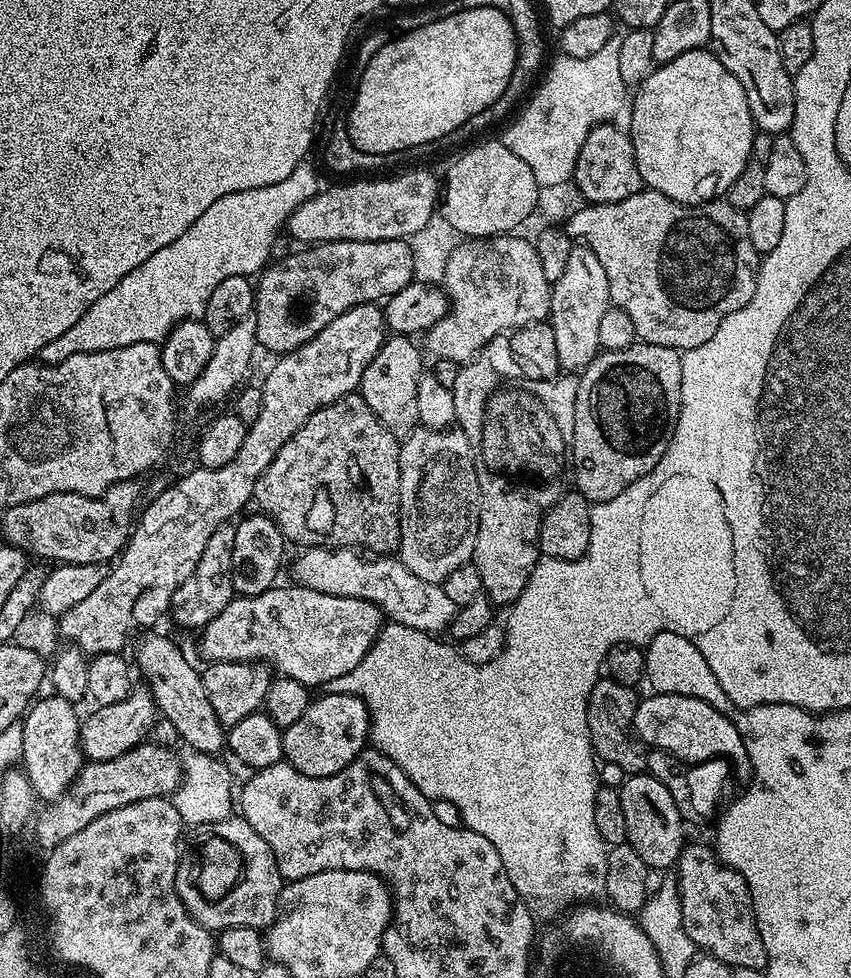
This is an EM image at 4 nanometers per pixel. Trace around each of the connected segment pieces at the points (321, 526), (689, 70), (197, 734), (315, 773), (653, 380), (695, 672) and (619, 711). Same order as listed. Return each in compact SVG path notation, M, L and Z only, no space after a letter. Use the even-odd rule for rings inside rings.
M359 394L343 396L324 408L319 408L288 441L282 446L282 462L292 462L294 458L312 458L312 548L355 548L368 554L392 554L400 547L400 446L401 441L366 406Z
M703 47L678 54L678 58L653 67L638 91L640 93L632 104L630 135L641 181L651 191L661 192L679 204L689 206L723 197L752 155L754 125L742 82L722 66L715 52Z
M148 636L145 638L144 641L141 642L140 645L136 648L136 664L135 667L138 669L140 667L140 672L142 675L145 676L148 681L146 681L146 687L149 692L152 694L152 700L156 703L156 707L158 709L159 715L163 717L163 719L169 720L170 722L174 722L175 728L178 730L178 734L180 735L181 741L187 745L189 749L198 751L198 752L206 752L209 754L220 754L220 751L223 753L226 748L226 728L225 725L221 724L220 720L214 714L214 706L210 706L210 698L206 698L206 686L204 685L204 677L198 671L196 672L196 668L194 665L191 664L190 661L184 657L184 652L182 649L179 648L178 645L175 644L174 641L171 640L168 636Z
M329 691L327 695L317 700L315 697L306 714L302 714L294 726L283 729L284 760L292 764L294 770L314 778L338 774L359 752L365 751L370 736L368 707L360 699L346 692Z
M637 342L626 350L601 351L579 373L574 402L576 421L570 453L570 476L576 479L575 491L592 504L618 498L626 486L654 470L654 466L658 466L658 458L666 454L666 446L670 446L682 402L680 357L681 353L675 348Z
M660 632L648 641L644 648L644 680L652 687L649 689L653 693L682 694L688 698L698 698L725 714L731 713L734 708L726 690L722 690L718 678L714 678L714 670L710 670L706 658L702 658L698 646L673 632Z
M611 678L597 679L588 699L588 733L592 739L592 751L603 763L622 766L626 774L636 774L647 765L648 752L634 726L634 714L638 703L636 688L627 688Z

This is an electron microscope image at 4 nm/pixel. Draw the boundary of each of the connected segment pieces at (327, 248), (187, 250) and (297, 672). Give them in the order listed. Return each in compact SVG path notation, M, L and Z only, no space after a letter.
M407 239L326 241L296 251L300 252L277 264L269 263L254 284L256 343L263 351L293 352L330 326L338 314L359 304L383 301L414 280L414 258Z
M311 163L299 164L288 178L282 182L274 182L274 186L258 186L250 190L242 190L234 194L226 194L226 198L218 198L214 206L203 212L202 218L194 222L174 242L162 246L156 254L150 254L130 274L126 274L116 286L106 290L98 302L89 306L84 314L62 334L62 338L54 338L38 353L39 359L45 364L57 364L75 352L97 352L98 350L114 350L118 346L134 346L134 342L150 342L155 344L163 341L170 330L183 320L199 320L206 310L206 302L210 302L210 293L222 278L231 276L255 277L269 263L268 255L276 244L276 235L287 225L290 214L302 202L315 198L322 189L320 176L310 166Z
M273 586L257 596L236 596L199 633L200 652L205 661L246 660L274 666L282 676L289 676L298 682L315 686L315 684L331 685L339 678L358 666L362 658L370 650L382 627L382 613L378 606L365 600L349 596L322 594L318 590L310 590L299 586L280 588Z

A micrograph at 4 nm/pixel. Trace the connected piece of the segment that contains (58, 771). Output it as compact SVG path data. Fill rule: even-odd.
M41 695L29 707L19 727L22 734L22 771L37 797L41 801L51 802L57 800L74 782L74 778L84 767L86 758L80 746L82 720L81 717L76 717L76 712L72 709L75 707L61 696L47 695Z

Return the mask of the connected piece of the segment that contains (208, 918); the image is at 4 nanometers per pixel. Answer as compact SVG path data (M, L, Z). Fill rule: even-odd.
M252 827L248 829L248 848L244 848L244 852L248 852L249 876L248 881L244 882L244 904L240 904L240 900L236 900L236 908L240 908L240 916L212 916L212 908L208 908L208 904L200 904L200 900L196 900L193 881L189 877L188 879L184 877L184 874L177 875L176 893L183 905L186 906L190 916L208 931L221 932L230 928L262 930L275 920L284 879L278 870L277 860L270 850L270 846L267 845L264 838L256 840L257 834L258 832L254 831Z

